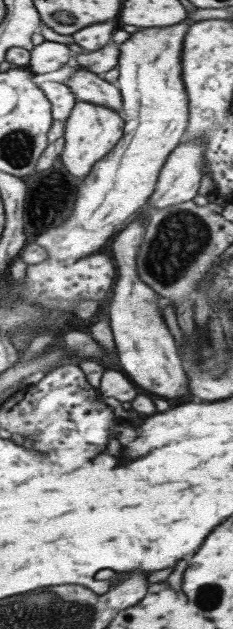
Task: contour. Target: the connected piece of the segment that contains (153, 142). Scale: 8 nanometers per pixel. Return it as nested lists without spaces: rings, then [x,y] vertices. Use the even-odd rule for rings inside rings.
[[[176,23],[164,29],[140,29],[118,44],[115,85],[122,102],[122,136],[79,181],[70,217],[34,239],[34,243],[46,251],[46,259],[72,263],[96,254],[152,195],[162,164],[186,130],[188,98],[181,78],[181,51],[186,27],[188,23]]]

